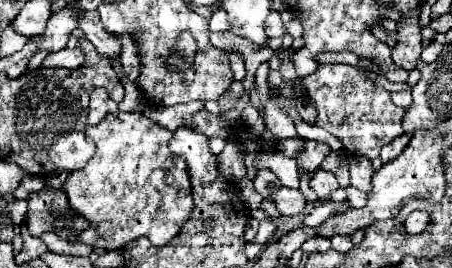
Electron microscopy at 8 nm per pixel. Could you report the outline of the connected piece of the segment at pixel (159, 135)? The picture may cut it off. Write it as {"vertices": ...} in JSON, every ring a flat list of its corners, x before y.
{"vertices":[[120,112,118,116,108,114,108,118,104,118,104,122,96,124,96,126,86,126,86,136,90,140,94,140,94,144,96,144,96,154,82,170,68,174,62,188,68,194,70,206,78,214,82,214,90,220,90,228,84,230,80,234,80,238,72,238,70,230,66,230,66,228,56,230,56,234,60,234,60,238,64,238,68,242,84,242,84,244,104,248,104,250,118,250,126,242,136,240,140,236,146,236,156,246,166,246,180,232,182,224,188,220,188,216,194,208,188,166,186,166,184,158,172,154,168,148,172,134,174,132,162,128,160,124,142,116,140,112,130,112,130,114]]}

